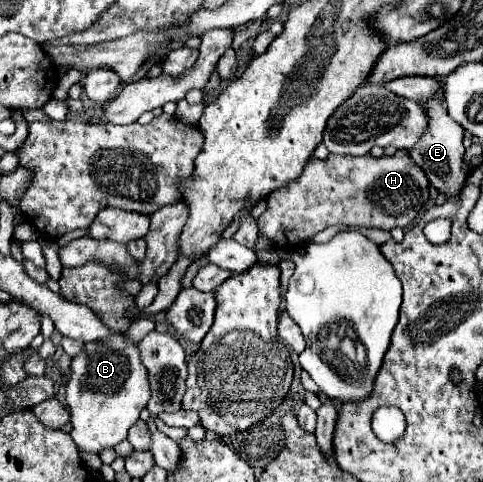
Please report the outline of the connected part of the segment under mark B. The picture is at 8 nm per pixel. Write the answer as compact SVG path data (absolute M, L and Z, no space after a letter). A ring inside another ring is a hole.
M124 335L86 343L84 353L72 359L72 375L66 383L66 405L70 409L72 441L80 451L100 453L124 441L128 429L138 421L140 411L146 407L150 387L146 369L138 363L136 345L126 343Z

